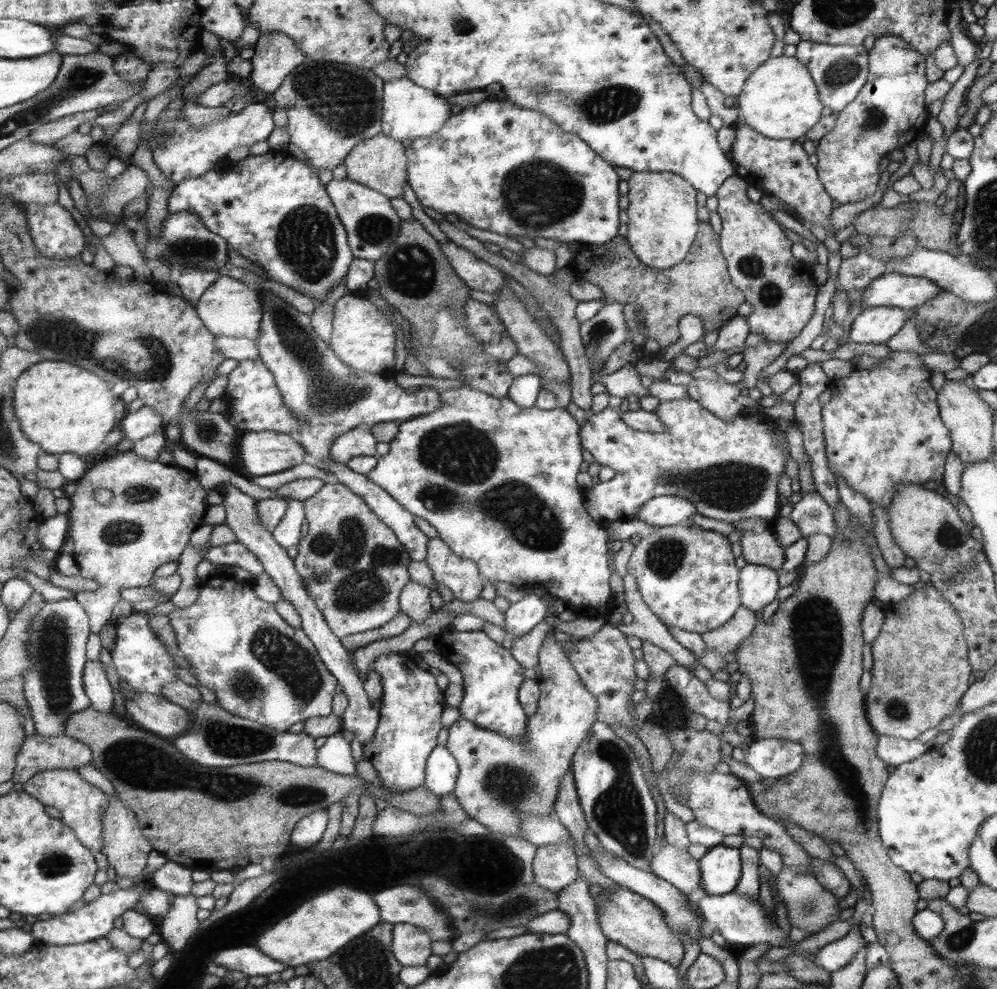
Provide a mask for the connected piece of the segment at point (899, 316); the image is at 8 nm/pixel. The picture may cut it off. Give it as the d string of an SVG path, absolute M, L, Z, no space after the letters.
M872 306L863 308L852 323L848 333L848 339L857 344L886 344L887 339L893 336L903 326L906 321L906 313L900 308L892 306Z

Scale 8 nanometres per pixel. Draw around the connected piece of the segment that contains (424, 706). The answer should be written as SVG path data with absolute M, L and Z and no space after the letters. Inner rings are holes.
M403 652L381 653L373 664L381 680L382 696L377 726L372 737L362 744L362 760L373 766L384 790L404 792L418 788L424 784L426 759L437 745L436 738L442 729L439 718L445 706L444 693L438 689L437 679Z

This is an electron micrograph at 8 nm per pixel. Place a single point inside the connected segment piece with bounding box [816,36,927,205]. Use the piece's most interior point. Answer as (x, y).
(888, 112)

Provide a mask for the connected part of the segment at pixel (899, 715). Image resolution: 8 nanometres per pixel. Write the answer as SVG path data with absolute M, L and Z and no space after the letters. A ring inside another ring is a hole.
M933 586L916 589L899 603L891 605L884 614L879 635L870 646L873 655L871 688L864 701L867 718L880 735L899 737L907 742L915 739L921 732L937 726L943 717L950 715L956 709L959 698L968 690L971 670L961 620L942 592Z

